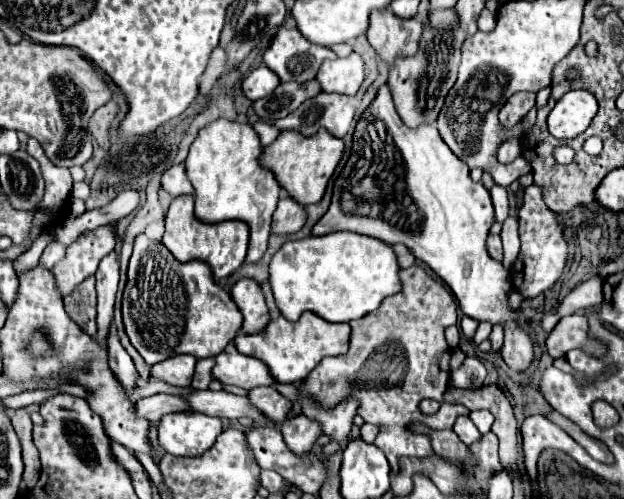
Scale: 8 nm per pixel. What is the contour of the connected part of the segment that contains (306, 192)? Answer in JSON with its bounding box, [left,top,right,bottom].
[260,130,344,206]

